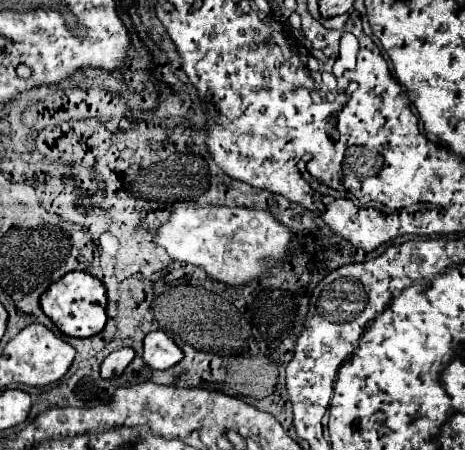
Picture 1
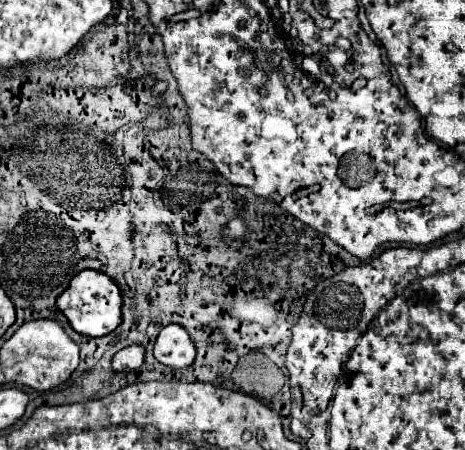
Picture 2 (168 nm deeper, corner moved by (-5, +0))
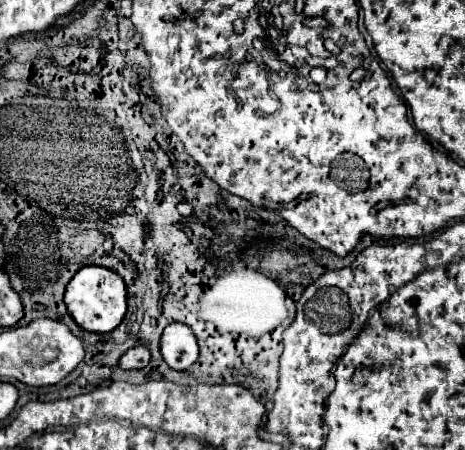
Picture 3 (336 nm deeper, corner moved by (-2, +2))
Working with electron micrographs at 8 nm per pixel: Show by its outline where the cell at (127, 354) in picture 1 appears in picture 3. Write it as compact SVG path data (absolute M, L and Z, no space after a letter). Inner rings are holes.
M136 345L120 357L118 365L122 369L142 369L148 365L148 361L150 361L150 351L144 345Z

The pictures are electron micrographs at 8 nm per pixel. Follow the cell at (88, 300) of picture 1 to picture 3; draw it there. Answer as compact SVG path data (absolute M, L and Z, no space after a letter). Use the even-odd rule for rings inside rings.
M92 265L82 267L68 283L64 303L68 307L68 313L82 329L94 333L110 333L120 325L126 313L126 287L122 277L110 269L92 267Z

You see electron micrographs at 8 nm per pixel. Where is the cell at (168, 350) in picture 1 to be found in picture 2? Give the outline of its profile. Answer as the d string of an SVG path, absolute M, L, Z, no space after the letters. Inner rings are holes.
M167 325L155 341L155 357L167 367L189 367L195 361L195 343L181 325Z

